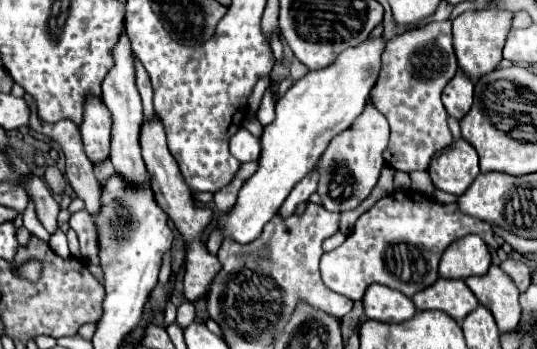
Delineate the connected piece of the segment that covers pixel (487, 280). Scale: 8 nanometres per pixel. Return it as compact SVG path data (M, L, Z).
M491 265L483 277L467 277L465 283L477 301L493 313L501 333L513 333L517 329L521 315L519 289L499 265Z

